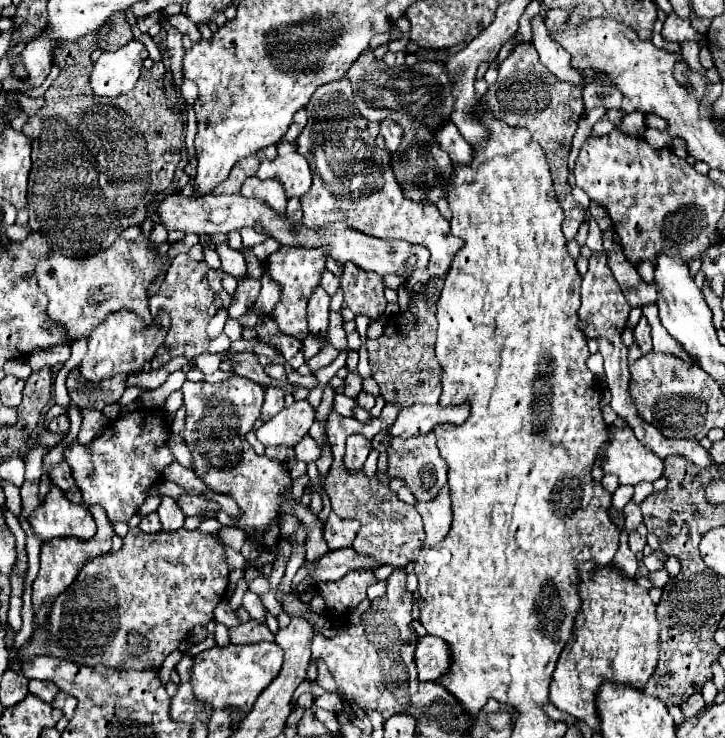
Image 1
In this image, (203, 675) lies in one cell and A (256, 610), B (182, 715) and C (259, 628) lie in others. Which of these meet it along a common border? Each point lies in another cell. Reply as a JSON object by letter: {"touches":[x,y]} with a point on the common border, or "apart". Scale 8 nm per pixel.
{"A":"apart","B":{"touches":[200,699]},"C":{"touches":[251,643]}}

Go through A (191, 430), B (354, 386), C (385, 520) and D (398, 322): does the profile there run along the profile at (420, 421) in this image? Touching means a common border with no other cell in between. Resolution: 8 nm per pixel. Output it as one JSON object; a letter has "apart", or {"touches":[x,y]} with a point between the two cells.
{"A":"apart","B":"apart","C":{"touches":[395,420]},"D":{"touches":[420,403]}}

